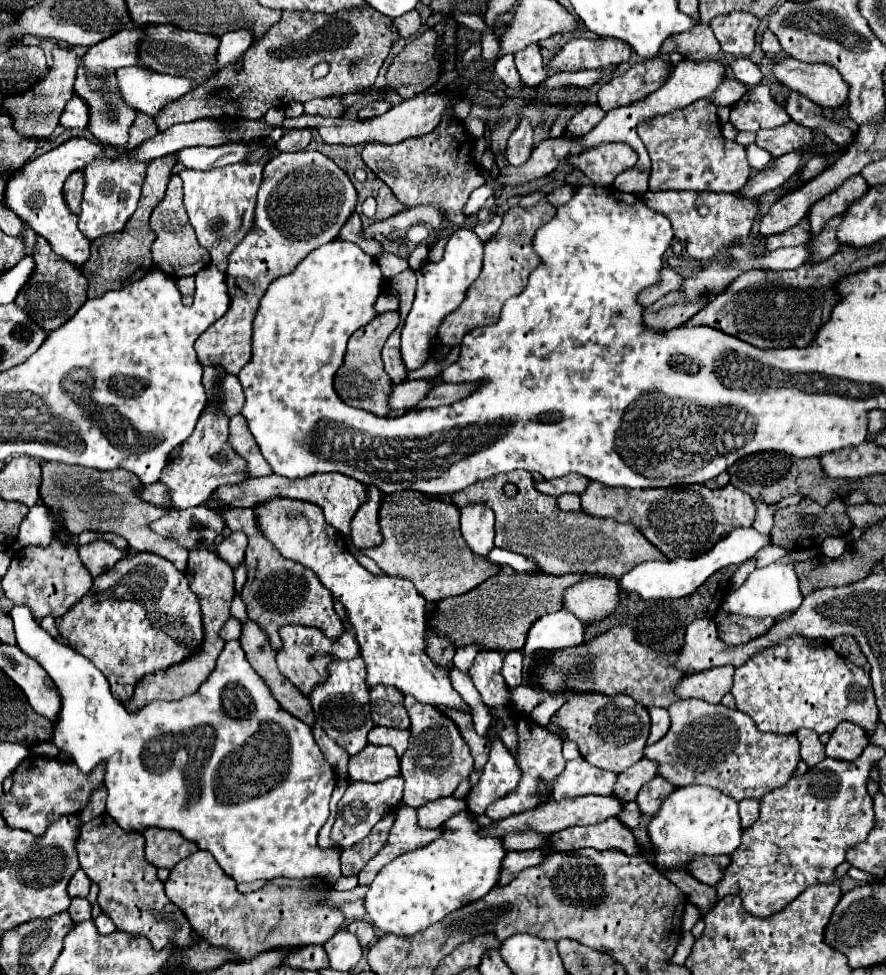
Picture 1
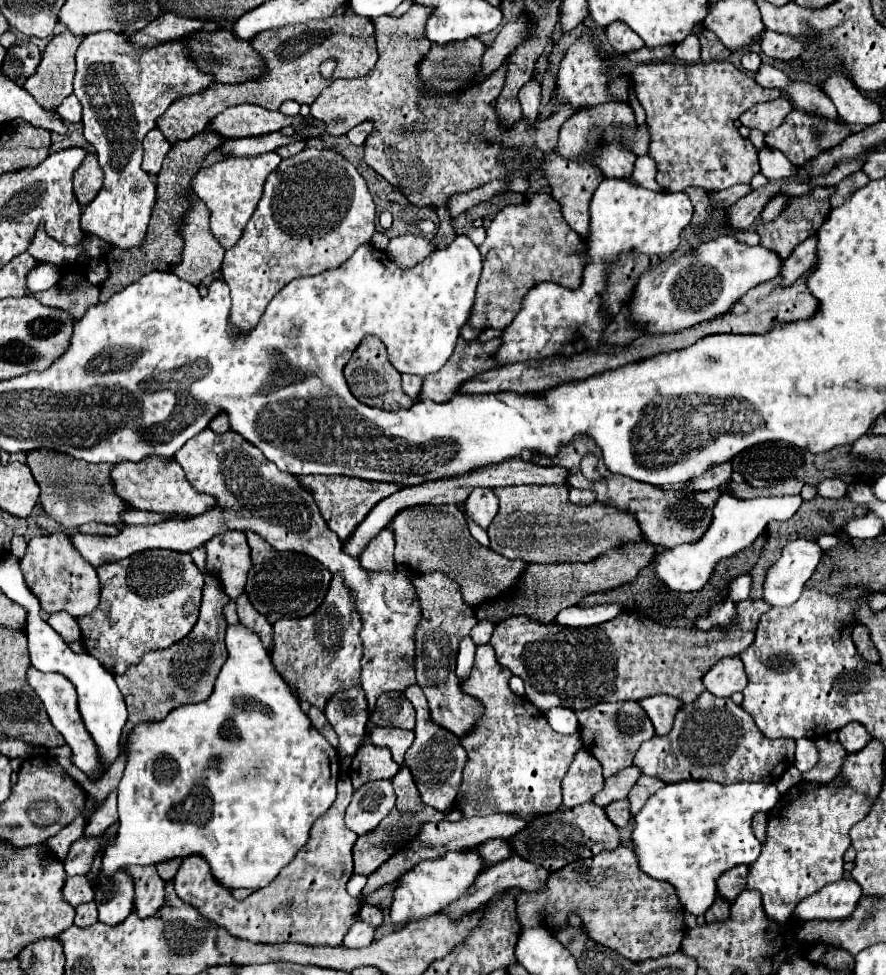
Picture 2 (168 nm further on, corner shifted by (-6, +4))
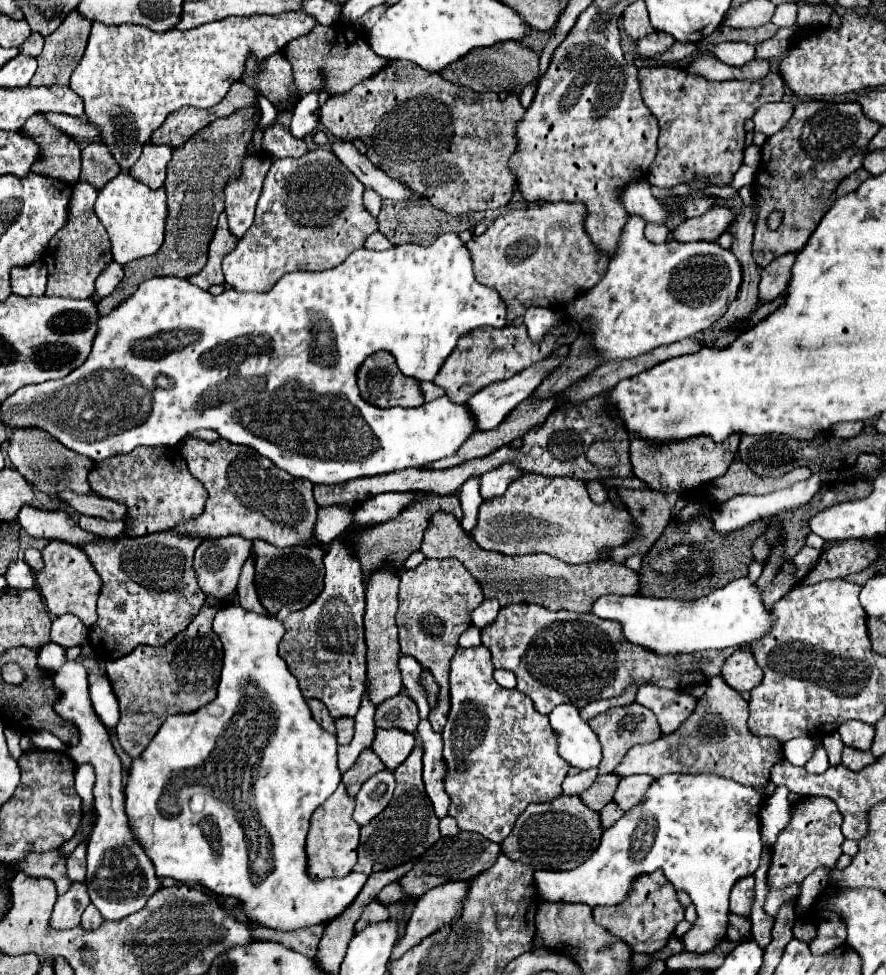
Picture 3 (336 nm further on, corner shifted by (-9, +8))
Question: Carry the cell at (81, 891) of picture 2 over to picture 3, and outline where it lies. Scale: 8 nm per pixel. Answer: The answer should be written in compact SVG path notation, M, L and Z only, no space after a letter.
M74 882L70 890L58 896L54 904L54 912L50 916L50 928L54 930L68 930L80 926L80 916L90 904L86 886L82 882Z

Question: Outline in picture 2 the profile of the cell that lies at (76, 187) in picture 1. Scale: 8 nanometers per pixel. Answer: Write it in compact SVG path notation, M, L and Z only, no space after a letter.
M89 154L73 176L73 188L79 204L81 206L89 204L101 190L101 184L103 184L103 170L99 168L97 156Z

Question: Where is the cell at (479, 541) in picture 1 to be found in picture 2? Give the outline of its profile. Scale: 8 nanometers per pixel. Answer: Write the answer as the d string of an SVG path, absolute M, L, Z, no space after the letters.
M489 488L473 490L469 494L469 498L463 502L463 512L467 514L467 518L471 518L483 530L489 528L497 510L499 510L499 500L493 494L493 490L489 490Z

